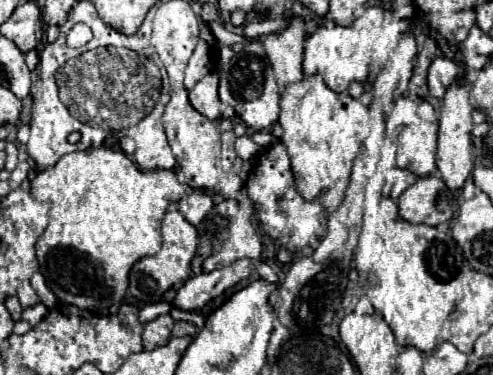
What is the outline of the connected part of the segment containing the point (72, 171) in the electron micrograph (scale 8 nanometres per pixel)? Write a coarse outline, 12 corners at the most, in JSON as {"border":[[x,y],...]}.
{"border":[[100,146],[32,180],[40,272],[108,308],[186,186]]}

